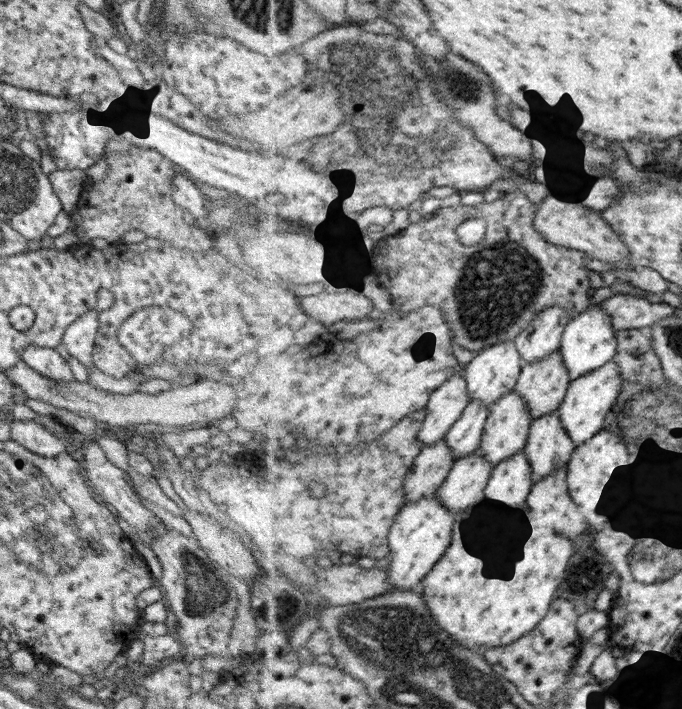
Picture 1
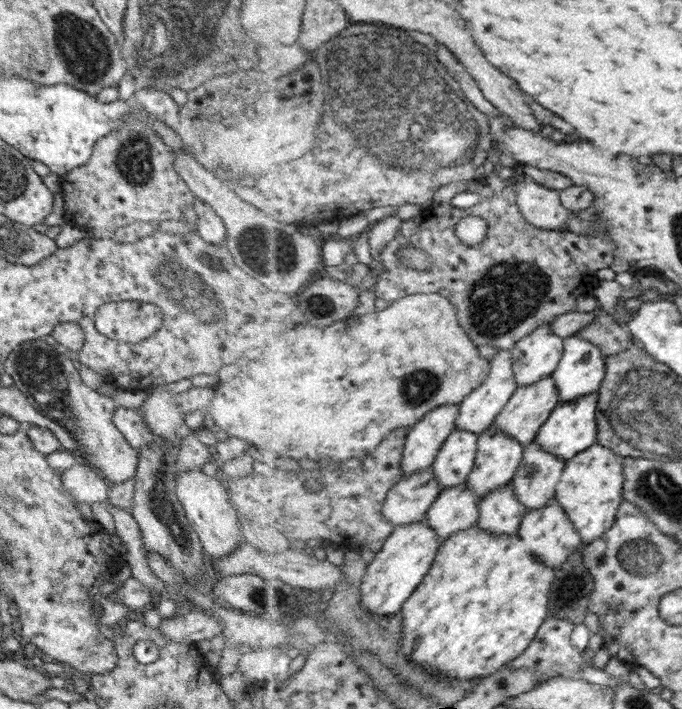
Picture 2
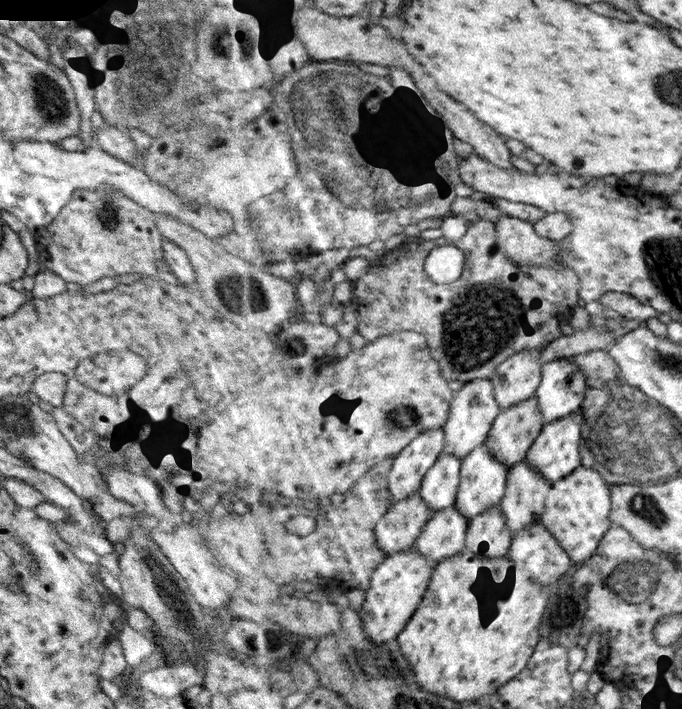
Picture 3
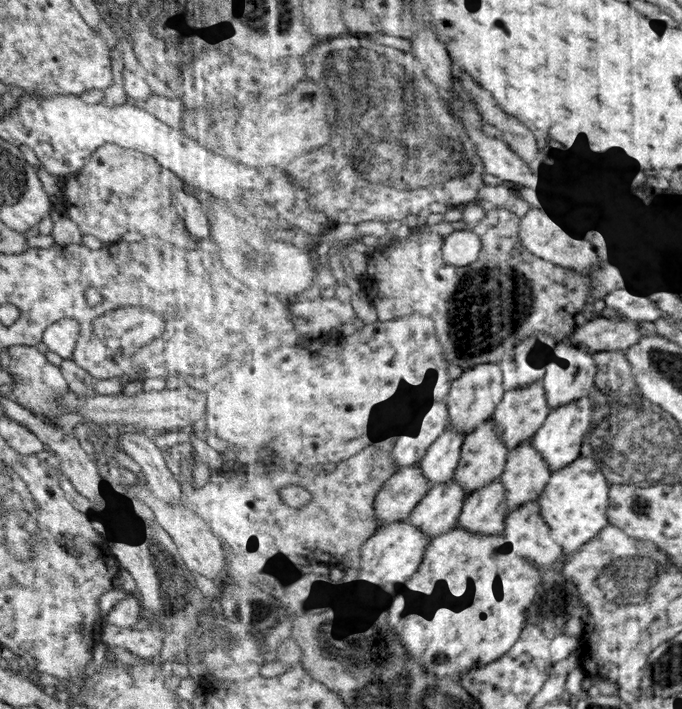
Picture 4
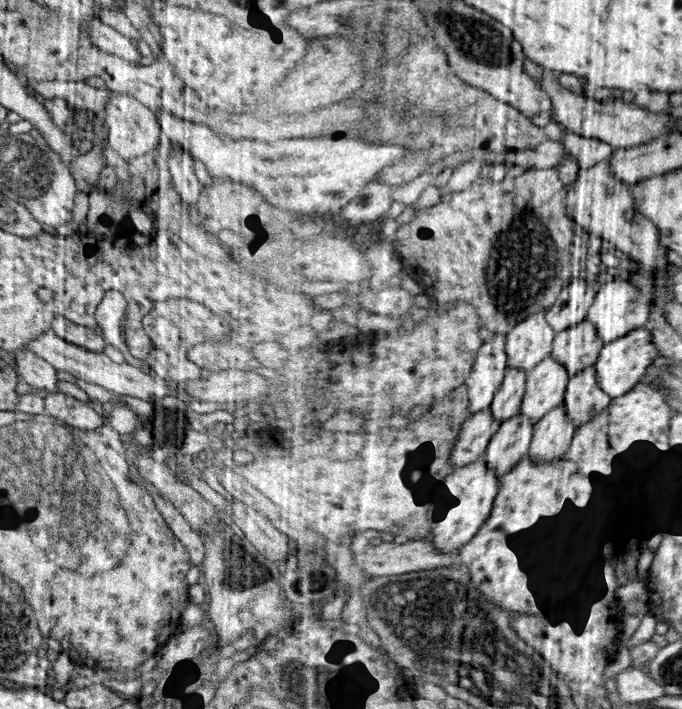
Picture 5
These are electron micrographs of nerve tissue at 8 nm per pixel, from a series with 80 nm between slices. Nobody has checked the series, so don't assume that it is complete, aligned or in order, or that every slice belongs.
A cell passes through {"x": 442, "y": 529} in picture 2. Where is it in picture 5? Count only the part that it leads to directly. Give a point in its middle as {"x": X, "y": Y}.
{"x": 511, "y": 444}

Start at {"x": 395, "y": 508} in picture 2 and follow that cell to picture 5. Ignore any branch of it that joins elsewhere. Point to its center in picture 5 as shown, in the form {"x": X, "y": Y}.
{"x": 479, "y": 431}

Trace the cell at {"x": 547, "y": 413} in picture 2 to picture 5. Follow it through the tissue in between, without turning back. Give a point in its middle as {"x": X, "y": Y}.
{"x": 578, "y": 348}

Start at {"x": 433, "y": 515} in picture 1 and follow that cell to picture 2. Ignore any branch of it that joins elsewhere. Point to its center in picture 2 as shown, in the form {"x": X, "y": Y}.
{"x": 395, "y": 574}

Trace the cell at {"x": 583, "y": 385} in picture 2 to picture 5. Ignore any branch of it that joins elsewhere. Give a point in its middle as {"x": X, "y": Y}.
{"x": 621, "y": 308}

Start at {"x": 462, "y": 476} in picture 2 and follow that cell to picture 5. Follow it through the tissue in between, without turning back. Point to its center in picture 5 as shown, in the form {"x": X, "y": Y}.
{"x": 508, "y": 403}

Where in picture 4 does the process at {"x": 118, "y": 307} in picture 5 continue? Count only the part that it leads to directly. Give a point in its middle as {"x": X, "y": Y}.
{"x": 60, "y": 338}

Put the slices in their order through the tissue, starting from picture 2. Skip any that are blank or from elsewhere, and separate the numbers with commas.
2, 3, 4, 1, 5

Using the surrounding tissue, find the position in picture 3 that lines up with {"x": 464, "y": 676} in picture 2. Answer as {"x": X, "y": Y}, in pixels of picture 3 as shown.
{"x": 457, "y": 708}

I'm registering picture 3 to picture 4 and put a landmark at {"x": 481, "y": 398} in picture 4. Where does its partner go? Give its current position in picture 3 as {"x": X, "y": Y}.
{"x": 478, "y": 412}

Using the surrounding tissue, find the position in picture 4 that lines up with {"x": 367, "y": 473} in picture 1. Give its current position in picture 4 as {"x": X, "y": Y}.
{"x": 346, "y": 485}

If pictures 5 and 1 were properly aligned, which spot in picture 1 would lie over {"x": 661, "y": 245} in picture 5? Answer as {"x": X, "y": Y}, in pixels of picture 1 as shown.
{"x": 639, "y": 265}

